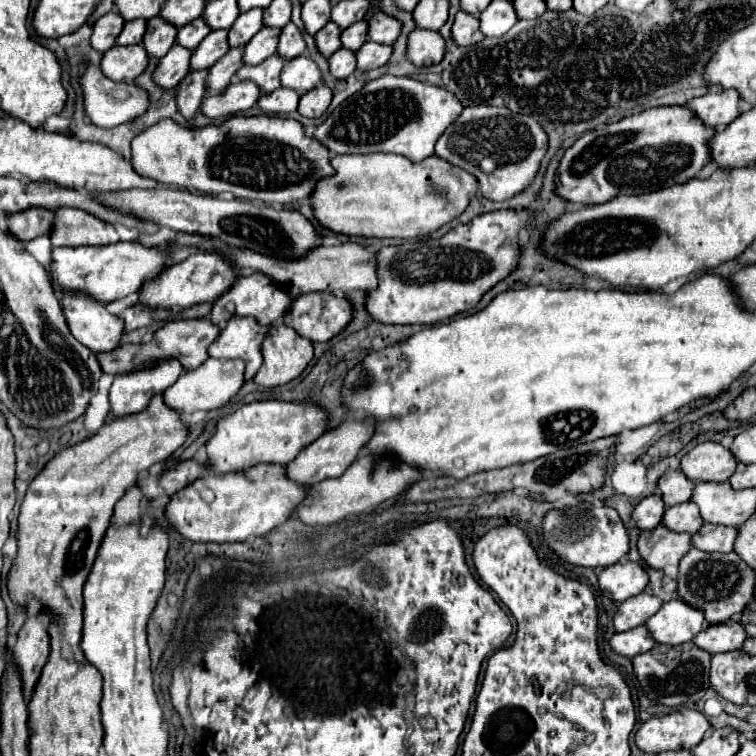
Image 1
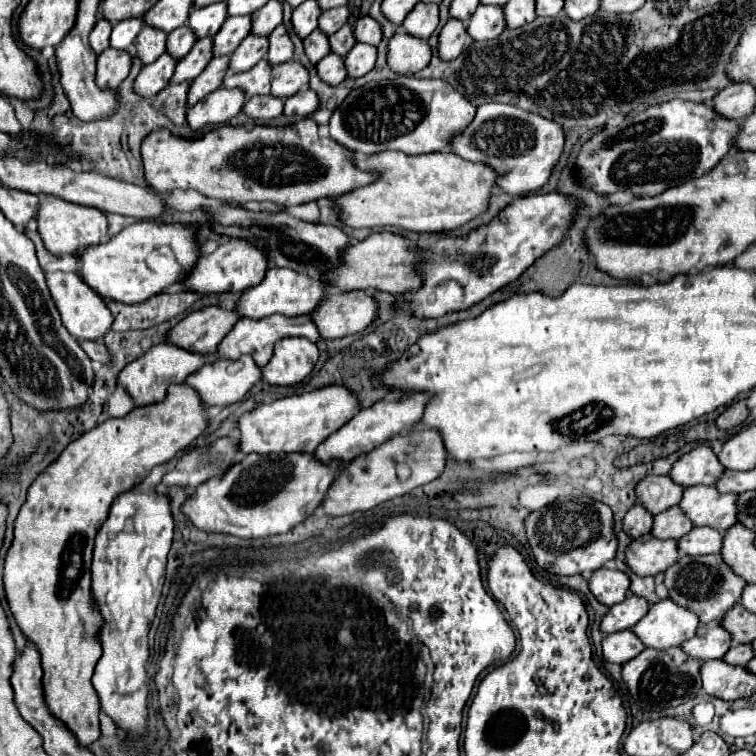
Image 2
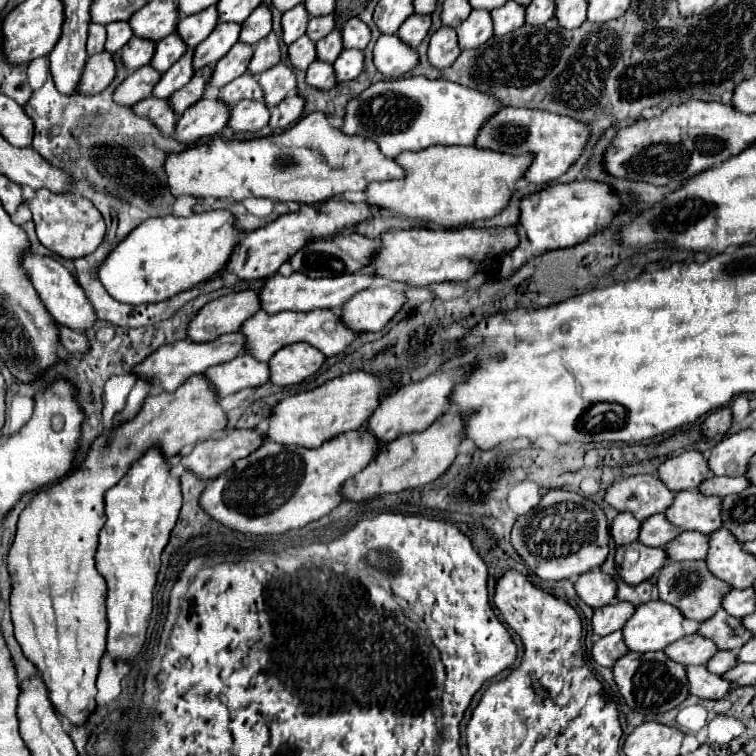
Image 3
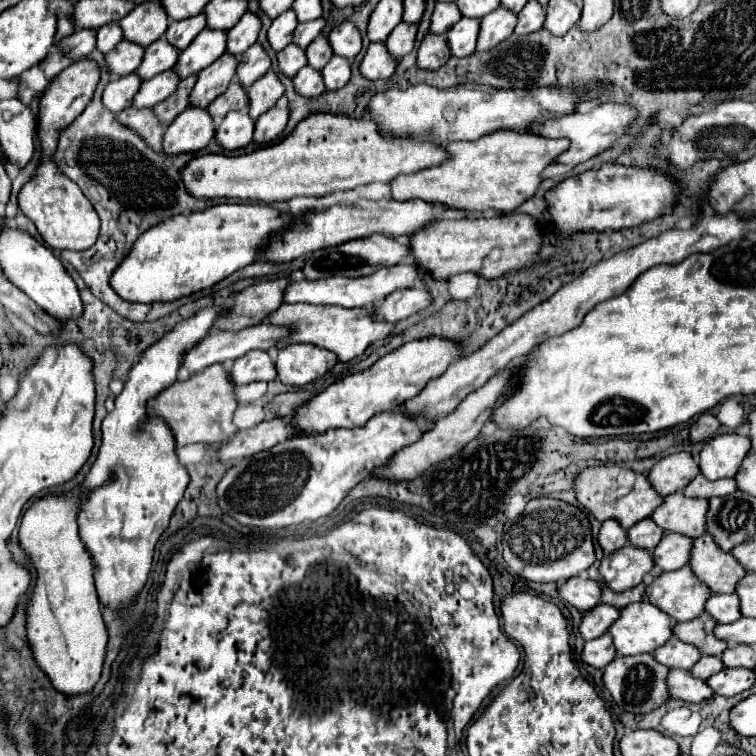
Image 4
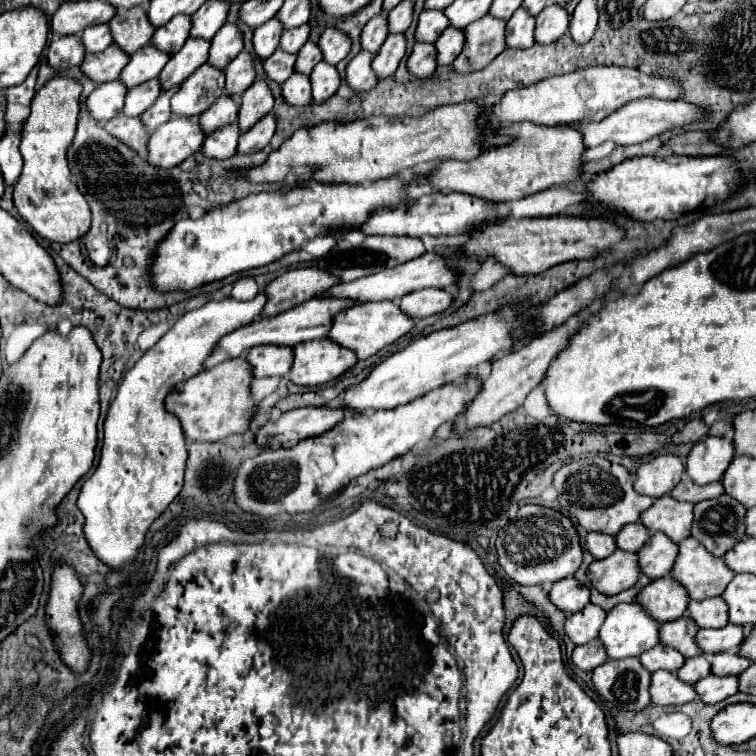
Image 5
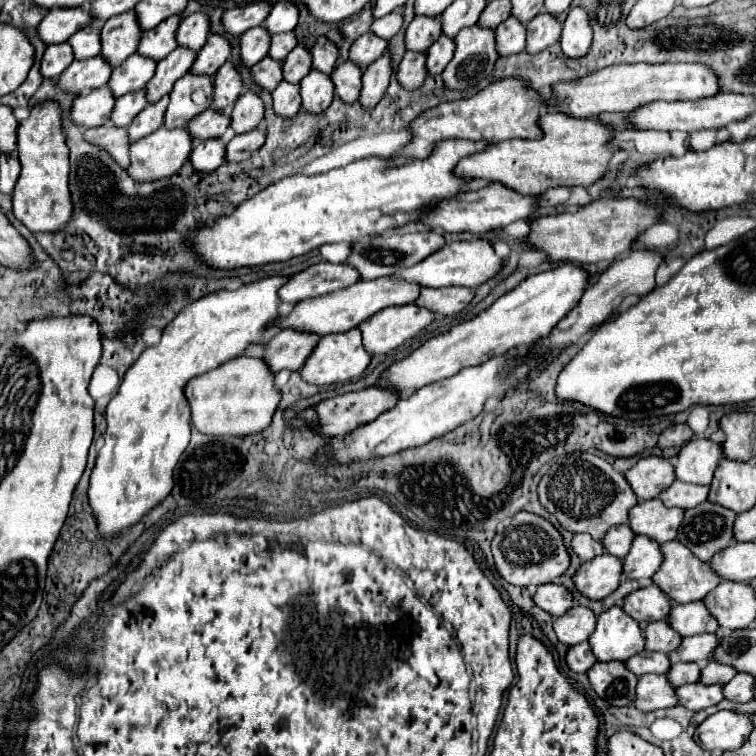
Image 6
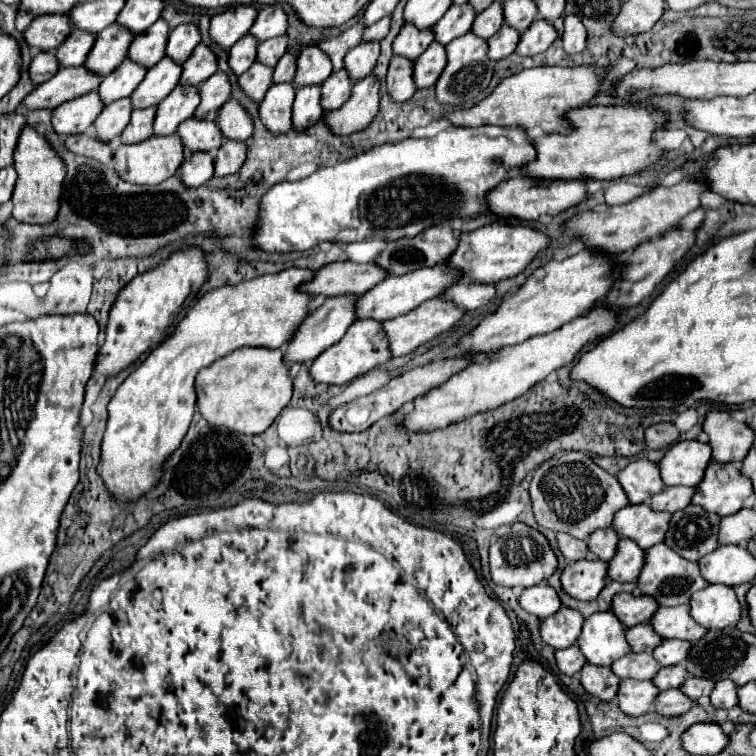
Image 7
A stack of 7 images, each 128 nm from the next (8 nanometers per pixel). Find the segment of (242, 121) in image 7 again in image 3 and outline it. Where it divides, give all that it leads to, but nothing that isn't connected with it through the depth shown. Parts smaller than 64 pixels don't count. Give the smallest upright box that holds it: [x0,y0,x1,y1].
[258,64,296,108]

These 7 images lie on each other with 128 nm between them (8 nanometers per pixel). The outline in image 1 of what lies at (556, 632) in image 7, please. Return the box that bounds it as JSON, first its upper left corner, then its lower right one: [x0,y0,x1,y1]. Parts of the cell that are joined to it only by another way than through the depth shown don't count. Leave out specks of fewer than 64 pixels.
[614,594,662,632]

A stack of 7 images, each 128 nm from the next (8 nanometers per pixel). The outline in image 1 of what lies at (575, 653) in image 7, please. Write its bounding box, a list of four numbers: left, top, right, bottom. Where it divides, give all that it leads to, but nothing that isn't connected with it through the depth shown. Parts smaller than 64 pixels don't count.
[610,626,656,658]

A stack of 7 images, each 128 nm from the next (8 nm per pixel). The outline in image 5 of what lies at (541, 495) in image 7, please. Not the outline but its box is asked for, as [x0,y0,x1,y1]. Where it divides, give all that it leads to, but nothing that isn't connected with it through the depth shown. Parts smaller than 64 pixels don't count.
[552,454,654,536]

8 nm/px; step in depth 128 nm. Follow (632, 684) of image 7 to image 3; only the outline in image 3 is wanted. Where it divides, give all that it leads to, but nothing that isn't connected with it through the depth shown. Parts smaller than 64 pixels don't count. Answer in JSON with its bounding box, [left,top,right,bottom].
[686,666,734,700]

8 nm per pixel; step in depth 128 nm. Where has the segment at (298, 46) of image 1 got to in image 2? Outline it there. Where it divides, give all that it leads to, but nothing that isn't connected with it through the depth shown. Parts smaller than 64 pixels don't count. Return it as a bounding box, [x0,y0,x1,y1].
[266,24,292,66]

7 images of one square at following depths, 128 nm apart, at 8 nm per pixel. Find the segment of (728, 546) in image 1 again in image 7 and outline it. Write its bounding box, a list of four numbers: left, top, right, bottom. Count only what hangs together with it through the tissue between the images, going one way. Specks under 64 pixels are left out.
[608,540,644,582]

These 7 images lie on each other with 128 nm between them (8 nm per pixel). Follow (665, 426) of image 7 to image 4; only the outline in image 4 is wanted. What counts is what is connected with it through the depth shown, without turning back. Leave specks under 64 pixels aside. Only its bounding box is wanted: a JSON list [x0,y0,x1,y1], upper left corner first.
[690,414,720,442]

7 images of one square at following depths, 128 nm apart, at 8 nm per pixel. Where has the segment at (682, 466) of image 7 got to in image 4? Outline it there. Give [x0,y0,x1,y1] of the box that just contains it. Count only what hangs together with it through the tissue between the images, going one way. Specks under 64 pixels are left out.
[700,434,750,480]

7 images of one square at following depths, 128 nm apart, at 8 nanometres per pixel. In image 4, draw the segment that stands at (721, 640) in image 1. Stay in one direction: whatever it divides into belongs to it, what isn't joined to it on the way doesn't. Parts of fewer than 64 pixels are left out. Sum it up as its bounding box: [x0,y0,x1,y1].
[654,636,700,670]

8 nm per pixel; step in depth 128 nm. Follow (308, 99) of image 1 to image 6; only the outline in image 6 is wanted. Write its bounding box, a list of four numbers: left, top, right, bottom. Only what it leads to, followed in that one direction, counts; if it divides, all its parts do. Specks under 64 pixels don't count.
[226,128,264,162]

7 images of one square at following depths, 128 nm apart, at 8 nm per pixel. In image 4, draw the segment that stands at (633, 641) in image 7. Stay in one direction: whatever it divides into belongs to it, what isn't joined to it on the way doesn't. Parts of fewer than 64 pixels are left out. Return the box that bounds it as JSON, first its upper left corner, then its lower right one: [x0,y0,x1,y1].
[672,614,728,656]

